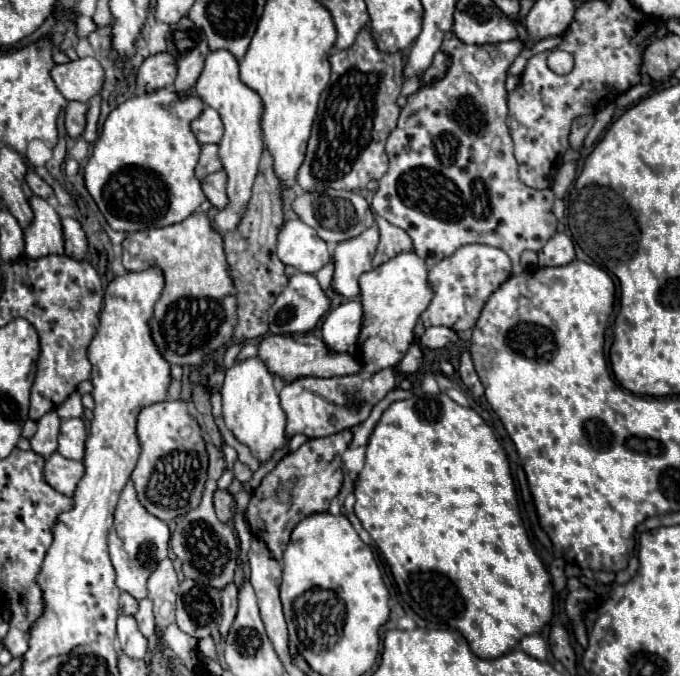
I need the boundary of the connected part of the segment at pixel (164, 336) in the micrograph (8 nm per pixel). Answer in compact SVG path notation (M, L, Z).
M193 212L179 224L133 232L123 240L125 270L159 266L165 274L165 290L151 320L153 340L171 364L201 366L209 354L227 346L237 324L237 290L229 274L223 236L205 212Z

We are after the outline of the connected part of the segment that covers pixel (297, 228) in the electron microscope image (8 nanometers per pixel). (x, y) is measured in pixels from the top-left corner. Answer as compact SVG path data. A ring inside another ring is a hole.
M299 218L281 226L277 256L283 264L289 264L305 274L319 272L331 260L327 244Z

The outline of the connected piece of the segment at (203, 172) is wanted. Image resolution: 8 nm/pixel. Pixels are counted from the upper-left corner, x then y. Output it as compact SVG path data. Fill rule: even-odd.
M207 144L207 146L203 146L199 164L197 164L197 168L195 168L197 178L205 178L205 176L209 176L209 174L213 174L213 172L217 172L217 170L223 170L223 164L221 164L221 160L219 160L217 150L219 150L217 144Z

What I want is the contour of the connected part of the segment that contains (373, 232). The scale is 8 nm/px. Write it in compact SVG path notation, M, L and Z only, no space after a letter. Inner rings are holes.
M377 226L365 230L361 236L353 240L345 240L335 246L333 250L333 290L345 298L357 298L359 296L359 276L369 272L371 258L375 254L379 242Z

